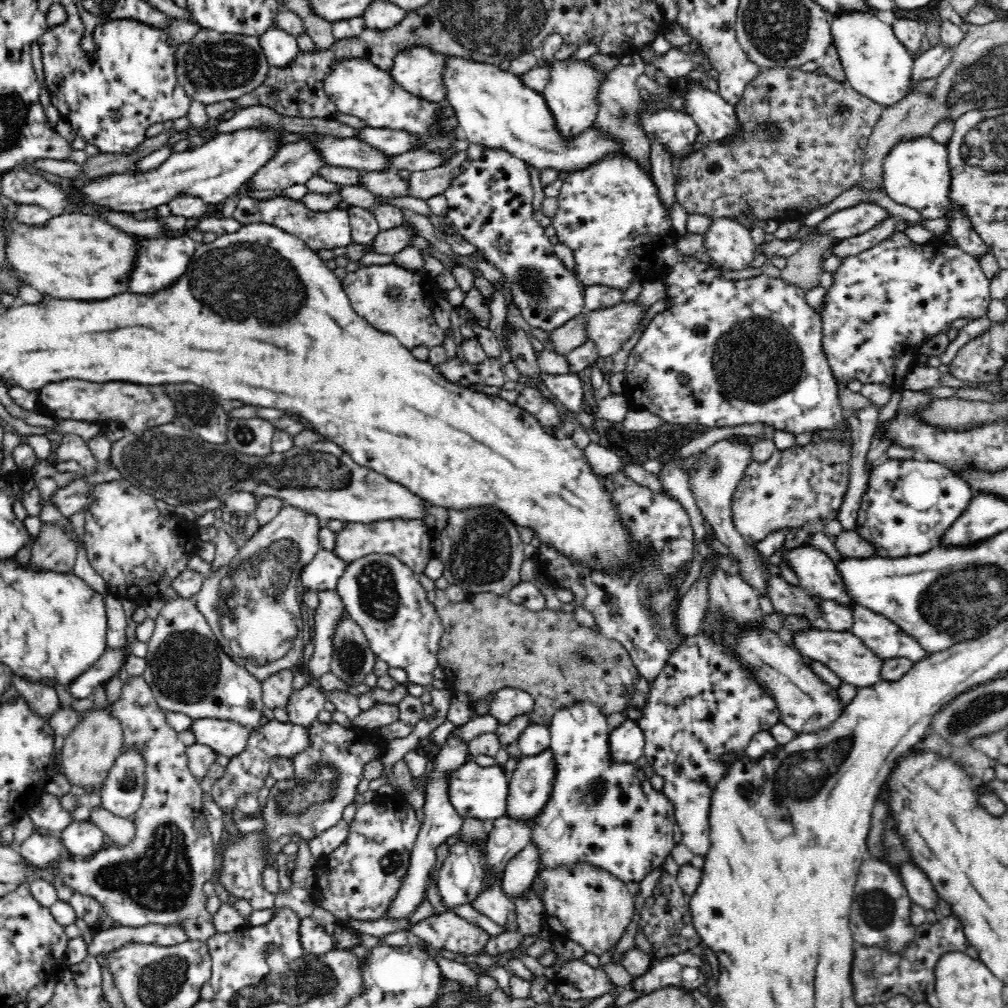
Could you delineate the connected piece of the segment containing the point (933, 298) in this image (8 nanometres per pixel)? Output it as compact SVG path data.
M894 233L890 237L882 240L880 244L862 252L861 254L850 255L840 259L838 268L831 272L832 285L827 289L822 302L820 302L819 315L821 316L822 327L822 348L827 356L832 376L837 384L848 386L850 382L860 382L860 384L884 384L894 391L899 391L903 387L904 378L917 365L917 357L922 344L938 334L944 334L949 329L950 324L954 324L960 318L980 318L986 316L990 299L990 283L991 280L984 274L980 262L972 258L968 253L963 252L960 248L949 248L948 246L936 242L934 244L926 244L918 246L906 237L904 233Z

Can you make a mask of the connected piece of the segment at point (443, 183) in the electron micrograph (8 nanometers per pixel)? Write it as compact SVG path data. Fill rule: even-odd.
M466 149L457 150L457 153L454 153L441 166L411 172L405 194L410 198L420 198L420 200L428 200L437 194L443 194L444 190L451 185L451 180L458 174L460 165L467 157Z

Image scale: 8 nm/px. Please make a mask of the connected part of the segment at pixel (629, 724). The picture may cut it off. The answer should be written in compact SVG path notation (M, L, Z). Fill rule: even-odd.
M625 719L618 728L611 731L608 739L611 760L618 764L635 763L643 751L643 735L635 721Z

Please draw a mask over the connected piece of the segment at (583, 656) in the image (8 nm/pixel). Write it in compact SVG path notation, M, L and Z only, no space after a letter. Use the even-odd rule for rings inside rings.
M437 590L436 600L433 601L436 607L436 613L440 615L442 619L442 625L444 625L444 633L440 638L440 650L438 652L438 664L443 669L445 674L446 687L450 692L463 692L468 693L472 697L472 701L477 702L479 699L484 698L487 694L491 694L491 698L496 691L499 691L504 687L512 687L527 692L534 701L533 710L530 714L531 723L537 723L538 725L550 726L550 719L552 715L562 706L567 707L574 703L581 703L582 701L590 701L600 708L602 714L606 716L614 713L624 713L626 705L628 704L629 692L631 686L638 676L638 670L633 664L633 660L629 657L627 650L617 641L607 636L604 636L598 628L588 628L581 625L576 619L573 613L567 613L562 610L554 611L550 609L544 609L540 612L532 612L525 606L516 604L509 600L509 598L500 595L494 595L491 593L481 593L476 595L471 594L466 601L463 602L451 602L446 596L445 590Z

